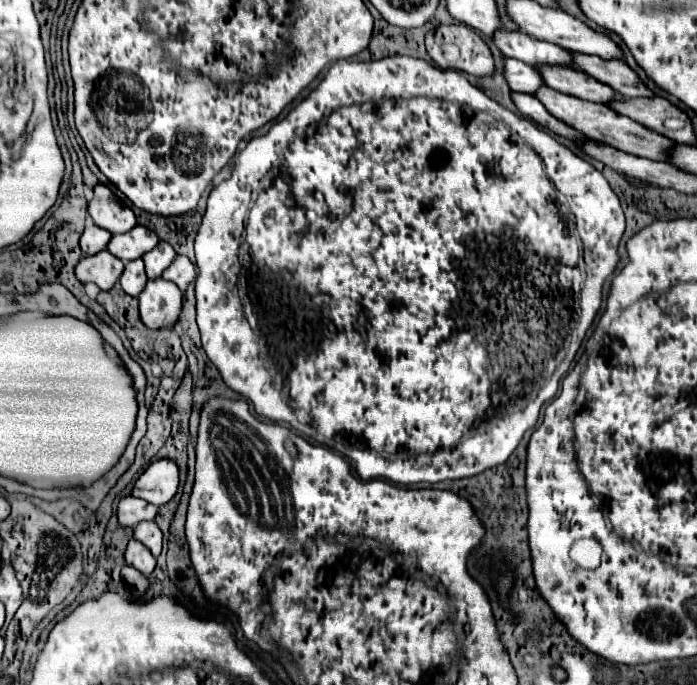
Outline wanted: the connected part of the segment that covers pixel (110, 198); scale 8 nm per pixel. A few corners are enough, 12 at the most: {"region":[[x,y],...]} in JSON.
{"region":[[105,184],[95,186],[89,216],[111,234],[125,234],[137,224]]}

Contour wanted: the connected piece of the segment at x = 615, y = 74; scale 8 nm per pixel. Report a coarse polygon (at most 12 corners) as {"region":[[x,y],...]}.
{"region":[[571,52],[573,66],[623,98],[653,96],[623,60]]}

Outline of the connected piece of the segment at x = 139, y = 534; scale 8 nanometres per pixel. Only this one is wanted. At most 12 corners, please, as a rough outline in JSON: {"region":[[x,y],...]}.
{"region":[[153,520],[135,526],[135,538],[159,556],[161,530]]}

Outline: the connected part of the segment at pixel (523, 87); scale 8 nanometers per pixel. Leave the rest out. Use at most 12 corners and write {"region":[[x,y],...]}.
{"region":[[503,60],[503,76],[513,92],[535,94],[543,86],[533,66]]}

